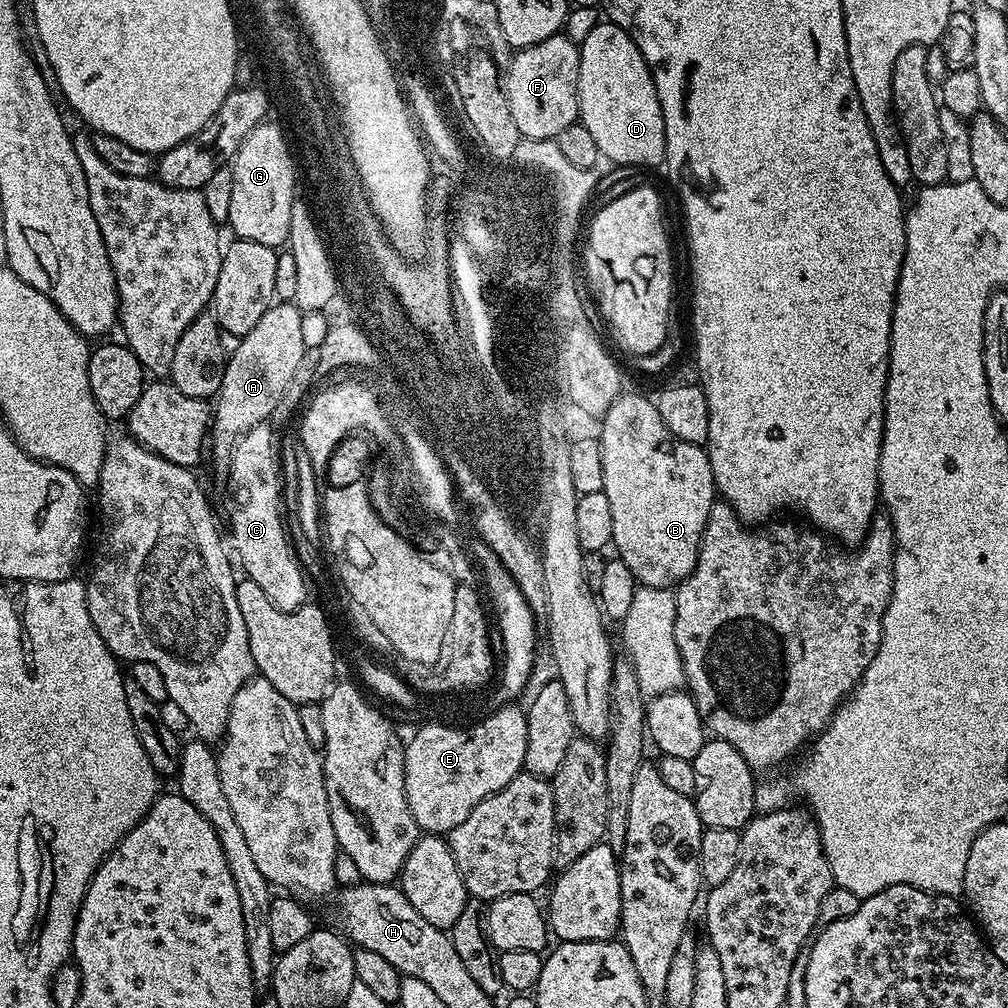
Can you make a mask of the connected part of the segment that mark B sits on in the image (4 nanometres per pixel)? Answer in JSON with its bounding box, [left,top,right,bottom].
[598,394,718,589]

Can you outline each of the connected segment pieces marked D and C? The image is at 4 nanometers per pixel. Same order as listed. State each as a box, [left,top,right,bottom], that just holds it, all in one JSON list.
[[578,22,666,168],[226,423,309,612]]

